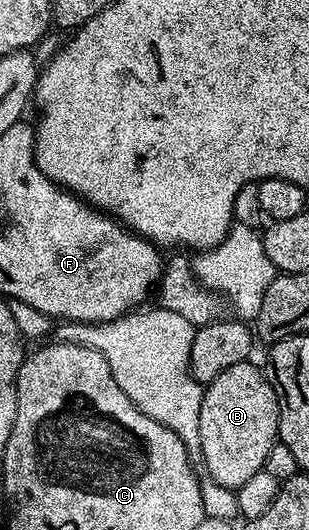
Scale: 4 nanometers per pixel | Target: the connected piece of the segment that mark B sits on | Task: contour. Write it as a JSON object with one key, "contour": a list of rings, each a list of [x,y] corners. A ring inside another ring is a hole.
{"contour":[[[250,360],[221,371],[217,379],[209,382],[203,390],[201,403],[201,435],[199,436],[199,453],[203,465],[207,468],[206,476],[221,487],[238,491],[241,483],[246,483],[252,475],[263,472],[263,464],[269,456],[269,447],[279,440],[279,395],[272,378],[263,373]]]}

